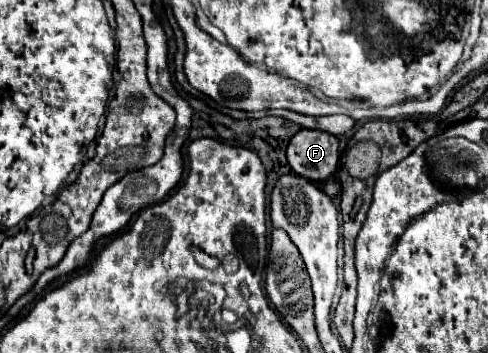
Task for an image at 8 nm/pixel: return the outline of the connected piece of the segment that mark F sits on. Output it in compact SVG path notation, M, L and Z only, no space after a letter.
M300 129L288 145L292 171L310 181L324 181L338 167L338 139L332 133Z

